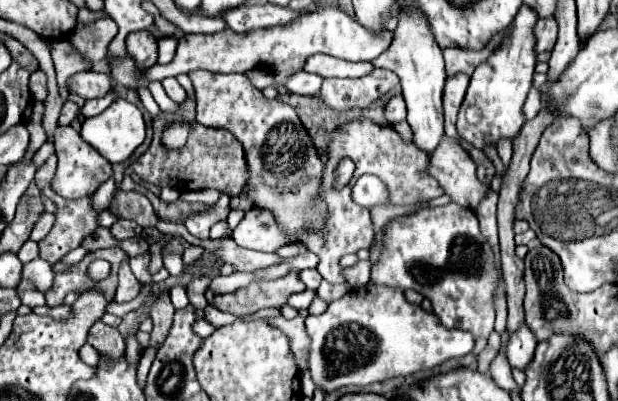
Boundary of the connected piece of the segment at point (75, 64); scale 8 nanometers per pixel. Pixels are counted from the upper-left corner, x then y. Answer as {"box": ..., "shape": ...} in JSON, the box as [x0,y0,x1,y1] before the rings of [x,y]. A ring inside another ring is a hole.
{"box":[49,39,91,101],"shape":[[[69,39],[63,41],[49,41],[51,43],[51,55],[53,55],[53,63],[55,63],[55,71],[57,71],[57,89],[59,89],[59,97],[65,101],[69,97],[69,89],[67,89],[67,79],[79,71],[89,71],[91,63],[87,63],[85,59],[81,59],[77,53],[73,53]]]}

